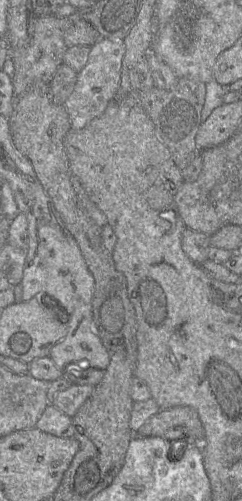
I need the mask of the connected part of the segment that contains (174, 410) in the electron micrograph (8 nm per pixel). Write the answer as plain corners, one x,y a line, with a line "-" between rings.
183,405
159,410
134,433
140,437
163,437
172,429
182,429
189,438
202,442
203,425
197,411

